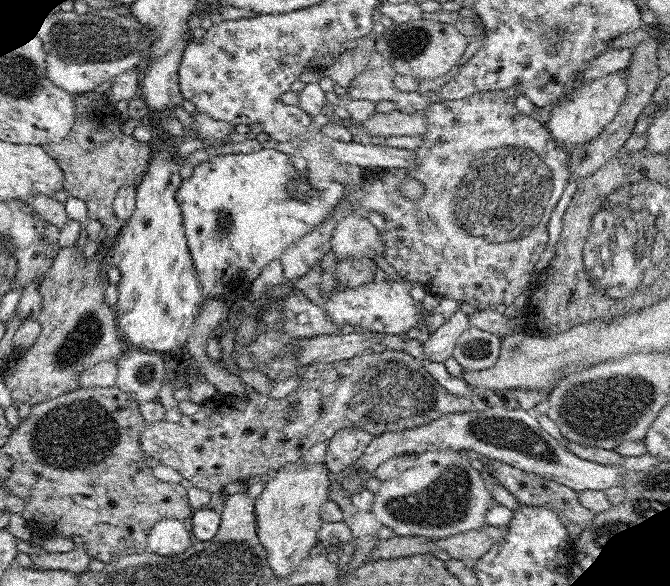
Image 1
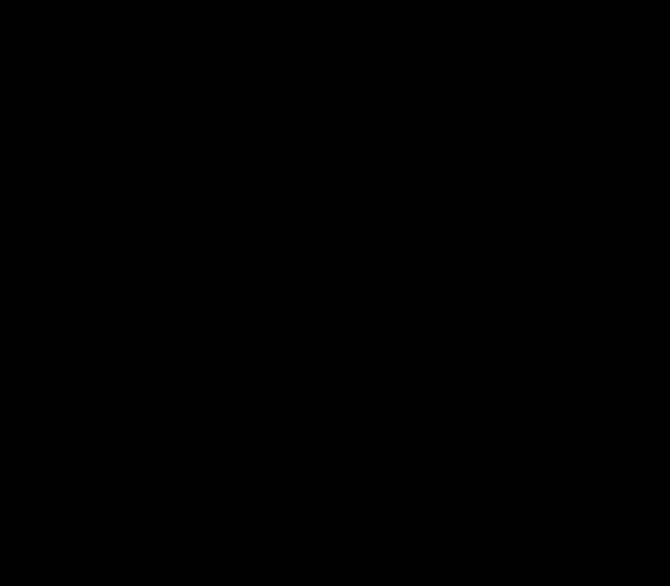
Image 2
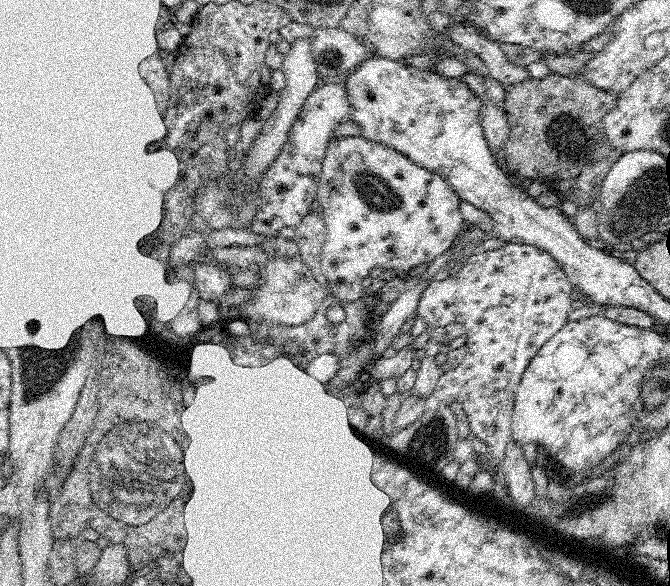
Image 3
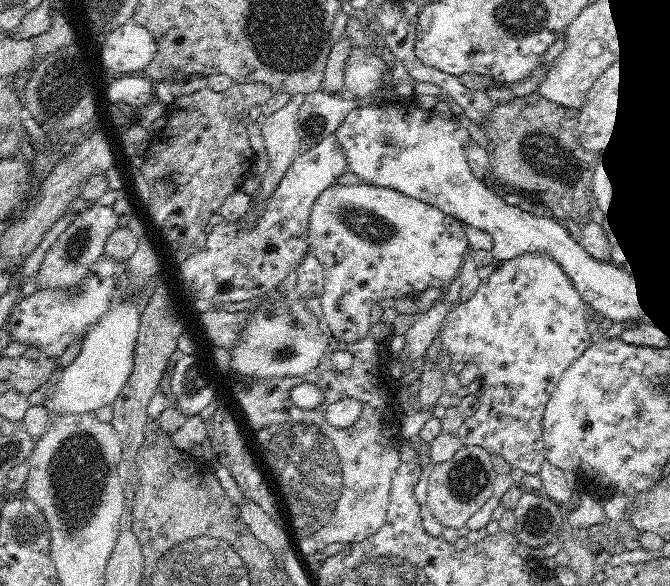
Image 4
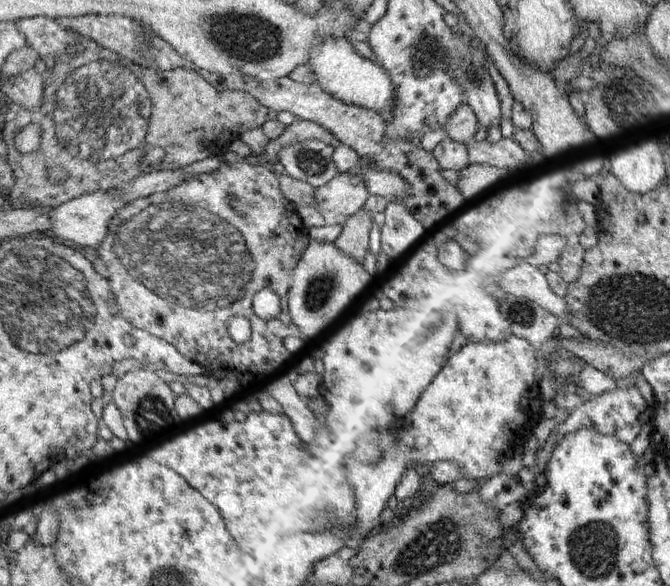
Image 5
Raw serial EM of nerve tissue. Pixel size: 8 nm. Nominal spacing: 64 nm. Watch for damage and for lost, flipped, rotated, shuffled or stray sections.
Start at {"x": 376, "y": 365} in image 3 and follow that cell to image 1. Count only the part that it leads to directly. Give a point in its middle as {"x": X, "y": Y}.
{"x": 384, "y": 125}

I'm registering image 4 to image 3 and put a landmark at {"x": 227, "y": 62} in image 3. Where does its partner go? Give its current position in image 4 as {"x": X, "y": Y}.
{"x": 205, "y": 151}

